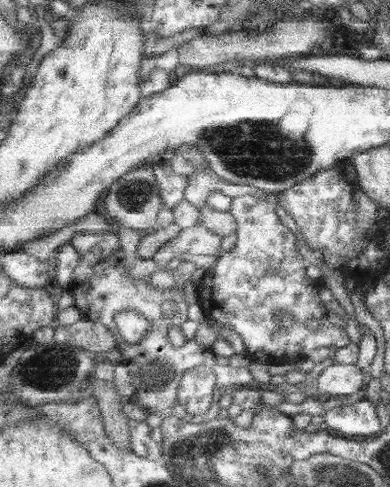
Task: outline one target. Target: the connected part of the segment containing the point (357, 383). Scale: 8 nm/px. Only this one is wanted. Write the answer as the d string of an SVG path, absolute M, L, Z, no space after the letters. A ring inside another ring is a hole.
M333 364L325 368L314 384L322 398L356 394L364 387L366 372L357 364Z

